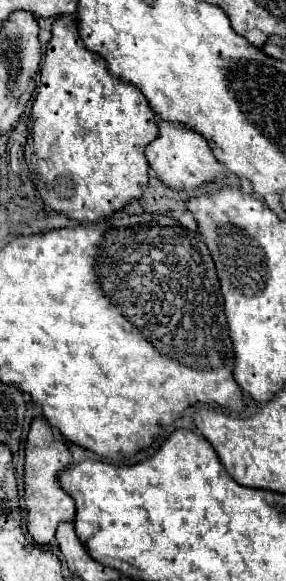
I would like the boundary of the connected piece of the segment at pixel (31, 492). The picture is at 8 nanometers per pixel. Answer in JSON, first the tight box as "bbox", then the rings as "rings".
{"bbox":[24,417,74,545],"rings":[[[36,417],[32,421],[28,439],[26,439],[26,463],[24,463],[24,501],[28,507],[28,531],[38,545],[54,545],[54,535],[60,523],[74,521],[74,501],[70,495],[58,485],[56,475],[72,463],[72,455],[62,439],[54,435],[54,429],[42,419]]]}

